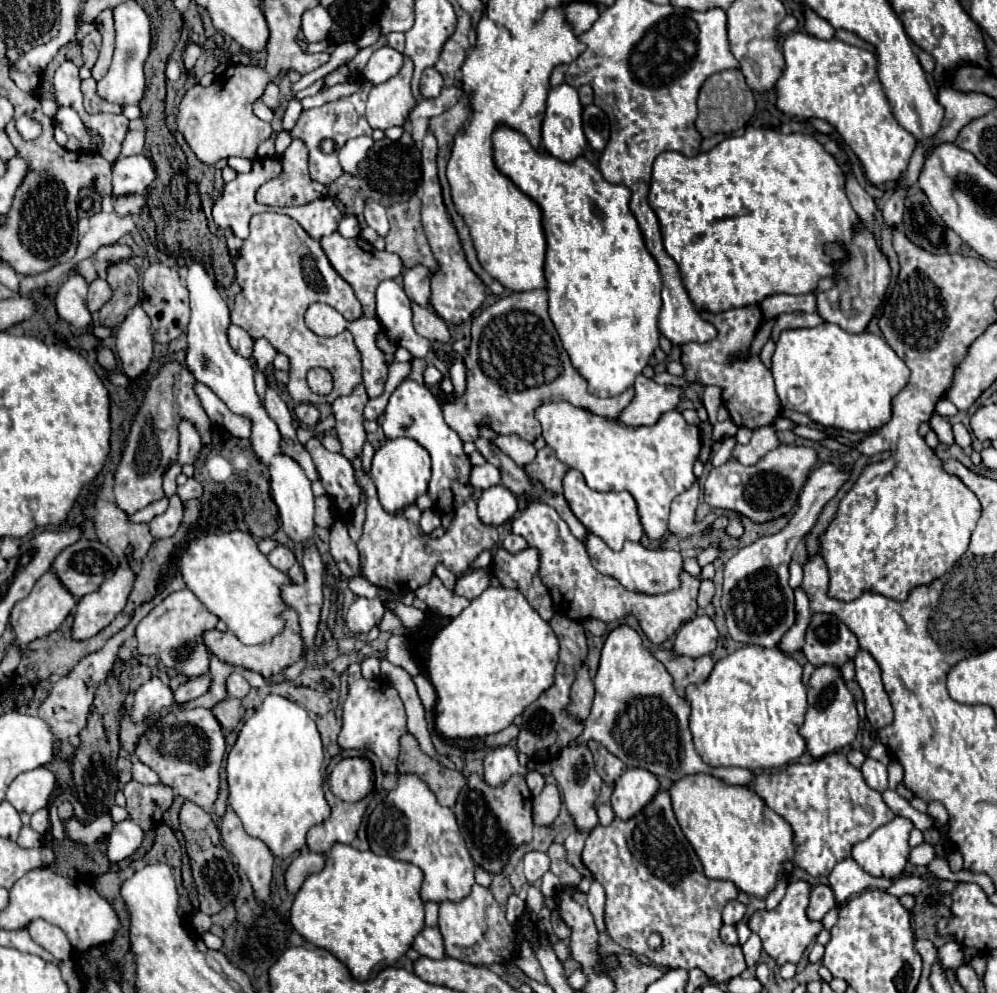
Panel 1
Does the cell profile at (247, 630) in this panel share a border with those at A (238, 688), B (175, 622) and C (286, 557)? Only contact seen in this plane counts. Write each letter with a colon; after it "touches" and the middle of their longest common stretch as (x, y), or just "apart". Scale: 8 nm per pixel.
A: apart
B: touches (203, 603)
C: touches (274, 566)

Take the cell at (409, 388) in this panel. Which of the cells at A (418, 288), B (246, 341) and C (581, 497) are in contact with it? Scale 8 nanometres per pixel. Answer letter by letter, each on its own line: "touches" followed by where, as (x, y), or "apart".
A: apart
B: apart
C: apart

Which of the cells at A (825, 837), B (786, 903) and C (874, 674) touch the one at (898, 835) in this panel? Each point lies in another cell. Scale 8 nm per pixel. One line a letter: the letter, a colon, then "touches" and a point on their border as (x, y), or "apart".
A: touches (871, 834)
B: apart
C: apart

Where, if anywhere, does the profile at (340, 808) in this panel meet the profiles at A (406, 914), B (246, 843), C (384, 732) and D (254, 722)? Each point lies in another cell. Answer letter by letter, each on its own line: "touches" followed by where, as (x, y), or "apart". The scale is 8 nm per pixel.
A: touches (336, 843)
B: apart
C: apart
D: touches (321, 822)

